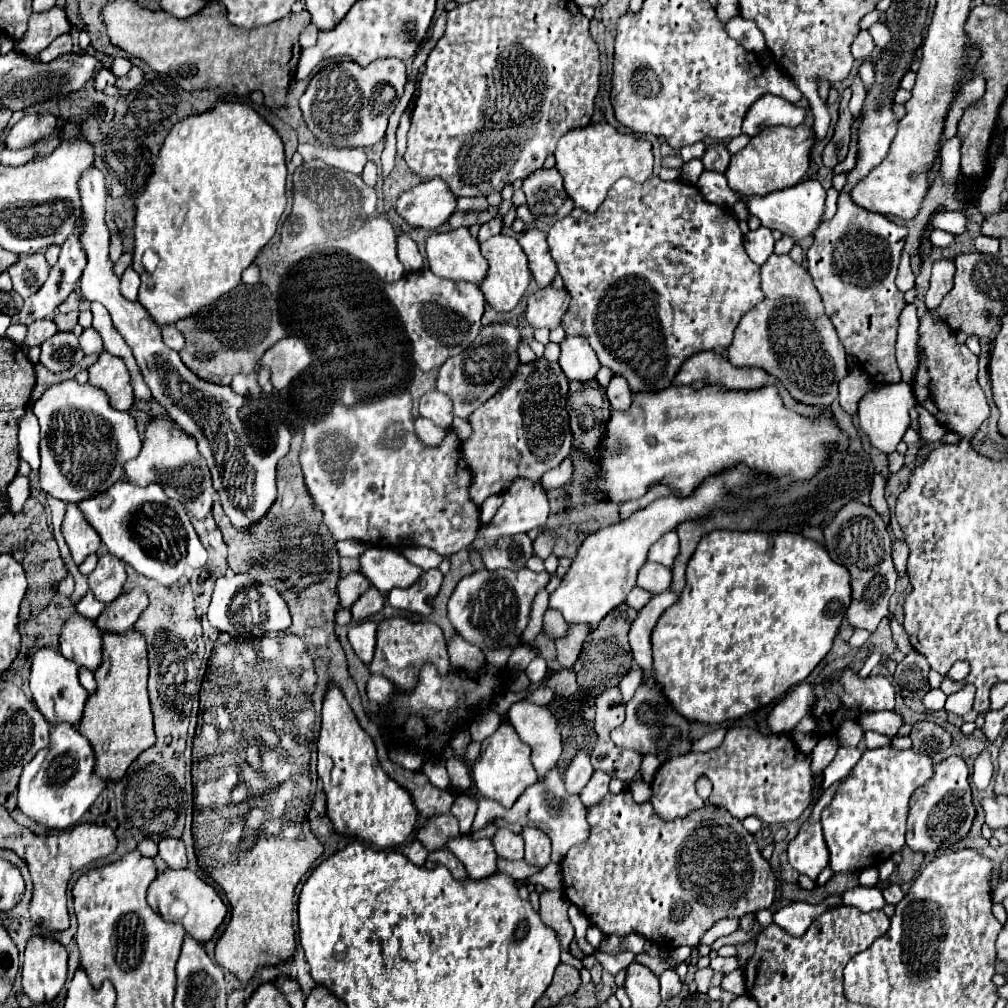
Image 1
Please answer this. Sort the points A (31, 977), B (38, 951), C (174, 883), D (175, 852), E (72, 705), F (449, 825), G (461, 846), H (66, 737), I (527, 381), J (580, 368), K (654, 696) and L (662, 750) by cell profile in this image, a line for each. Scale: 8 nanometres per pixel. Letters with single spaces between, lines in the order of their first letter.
A B
C
D
E
F
G
H
I
J
K L

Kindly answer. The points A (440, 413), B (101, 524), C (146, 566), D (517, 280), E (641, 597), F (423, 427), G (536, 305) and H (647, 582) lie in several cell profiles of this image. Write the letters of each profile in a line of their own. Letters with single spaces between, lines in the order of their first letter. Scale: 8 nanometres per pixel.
A
B C
D
E
F
G
H

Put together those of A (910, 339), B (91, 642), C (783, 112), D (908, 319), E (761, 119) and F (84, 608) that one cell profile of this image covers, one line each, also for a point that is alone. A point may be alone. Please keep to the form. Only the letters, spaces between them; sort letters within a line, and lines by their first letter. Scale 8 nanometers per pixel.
A D
B
C E
F

